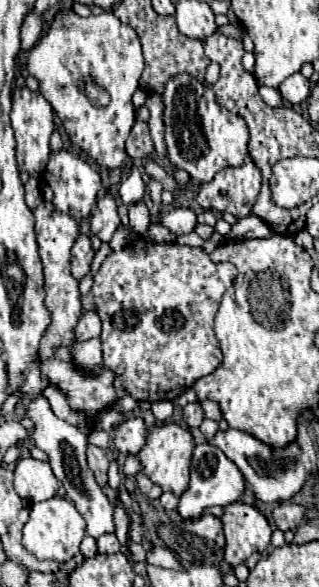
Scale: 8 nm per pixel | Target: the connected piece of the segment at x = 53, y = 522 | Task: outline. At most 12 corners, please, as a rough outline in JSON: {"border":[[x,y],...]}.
{"border":[[62,496],[32,506],[22,544],[38,560],[80,552],[86,522]]}

